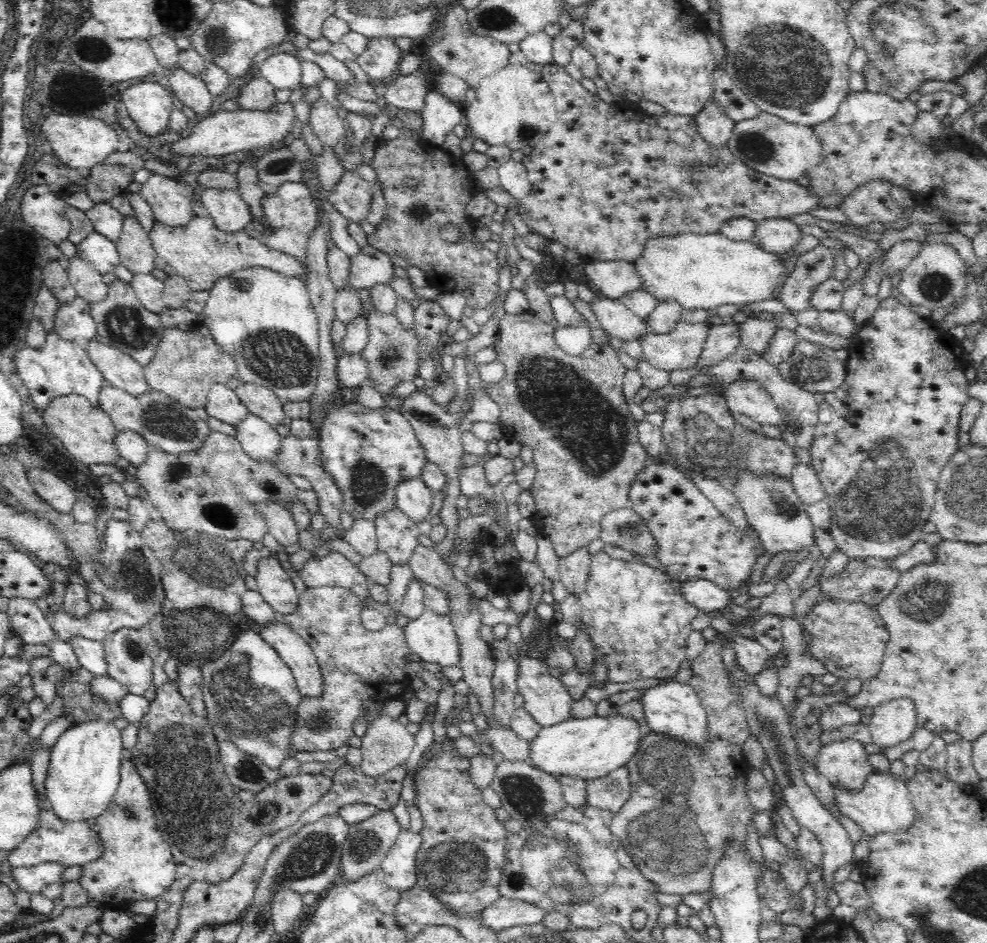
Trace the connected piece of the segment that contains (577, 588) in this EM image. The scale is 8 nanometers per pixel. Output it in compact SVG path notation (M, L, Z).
M582 547L559 561L559 580L562 581L569 594L580 596L585 591L591 556L586 547Z

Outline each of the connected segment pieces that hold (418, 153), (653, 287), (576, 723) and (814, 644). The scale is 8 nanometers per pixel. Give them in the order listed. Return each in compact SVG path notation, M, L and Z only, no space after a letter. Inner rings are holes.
M398 109L396 121L401 122L398 123L398 138L380 138L371 162L387 202L387 211L376 232L368 236L368 242L374 248L405 258L414 268L421 269L428 284L440 292L456 290L466 297L467 304L474 310L488 308L498 296L501 265L496 253L477 239L473 220L464 211L476 192L470 173L460 160L452 165L452 156L446 150L413 136L414 131L422 131L423 128L420 112ZM404 178L415 178L417 183L413 187L405 186ZM446 224L453 224L464 231L459 243L442 240L440 230Z
M678 234L648 240L642 256L634 260L634 267L642 277L644 290L659 301L674 300L685 310L718 308L722 304L752 304L772 299L776 286L782 286L790 273L786 271L781 256L762 249L753 241L730 240L723 234Z
M590 716L590 718L570 719L554 726L542 727L540 732L529 741L529 762L534 768L548 774L563 774L572 778L592 780L602 778L616 770L632 758L638 750L640 739L648 732L641 732L642 726L633 718L616 716Z
M827 598L807 605L807 609L803 629L812 638L809 652L815 663L826 667L828 673L837 677L838 681L845 680L843 682L859 678L864 683L878 675L889 632L876 608L862 601Z

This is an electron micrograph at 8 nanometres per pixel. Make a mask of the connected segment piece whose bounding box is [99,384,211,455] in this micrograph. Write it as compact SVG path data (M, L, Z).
M104 385L99 395L99 408L111 417L117 431L132 431L140 434L152 447L168 454L183 454L198 451L211 434L205 408L192 409L174 401L166 394L150 390L134 397L126 391Z

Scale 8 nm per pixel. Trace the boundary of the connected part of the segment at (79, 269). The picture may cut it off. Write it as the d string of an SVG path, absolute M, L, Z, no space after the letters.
M78 256L72 257L69 263L67 273L77 296L90 303L102 302L108 294L108 285L102 281L102 274L90 261Z

